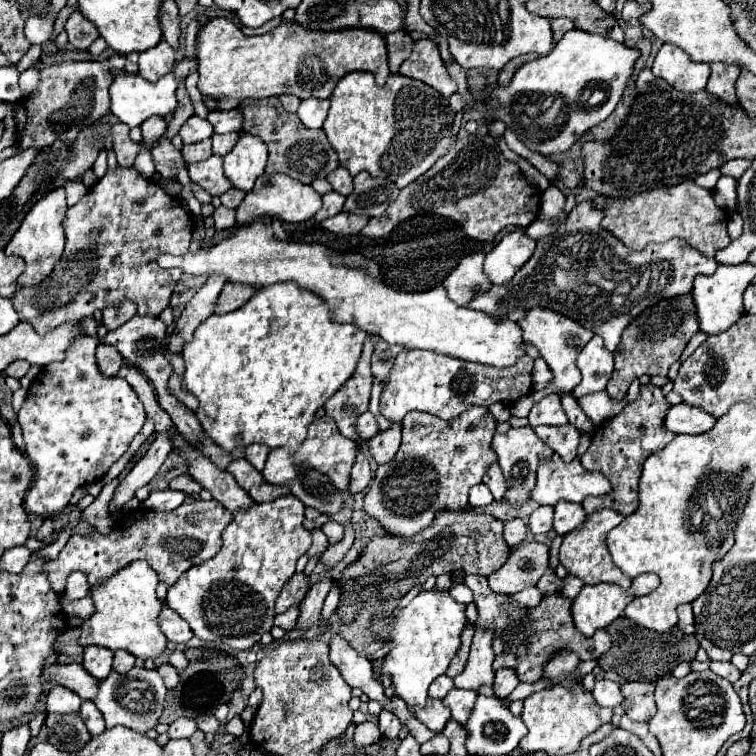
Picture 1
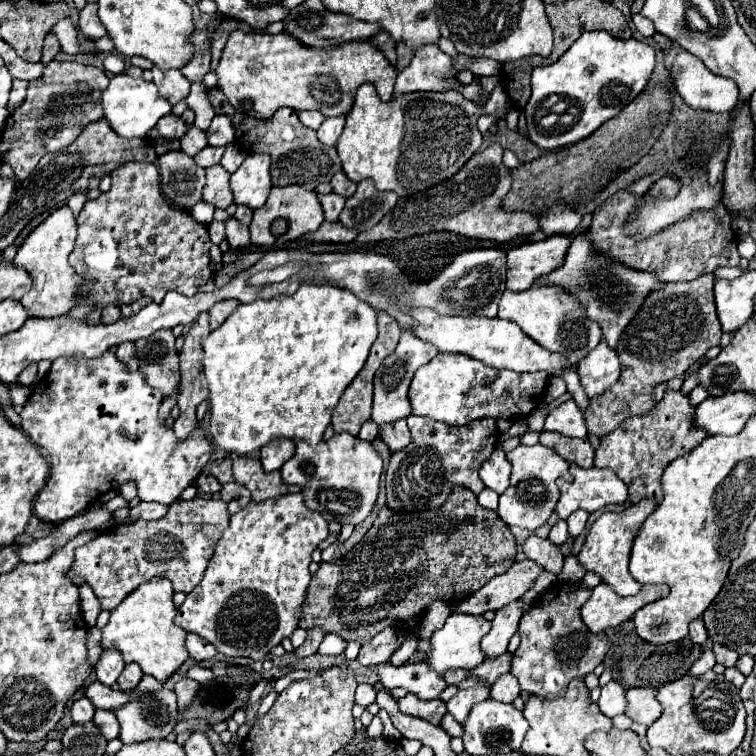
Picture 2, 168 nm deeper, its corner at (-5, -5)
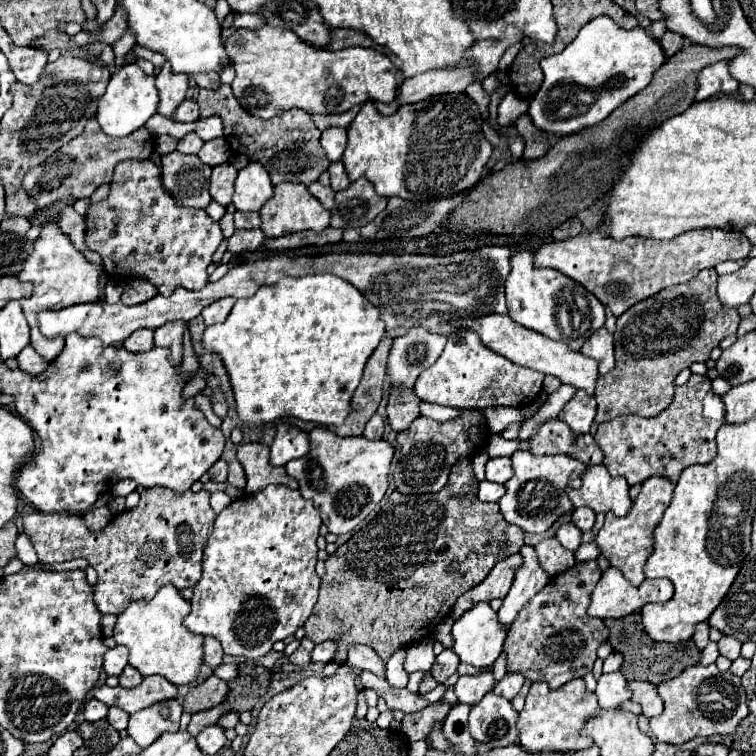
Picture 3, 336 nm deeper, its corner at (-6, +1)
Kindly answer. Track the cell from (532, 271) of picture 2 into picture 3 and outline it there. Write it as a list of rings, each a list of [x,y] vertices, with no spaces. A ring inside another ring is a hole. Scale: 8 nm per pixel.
[[[602,220],[598,226],[590,228],[588,232],[580,232],[574,238],[542,244],[538,250],[534,250],[534,266],[560,270],[568,278],[582,284],[588,292],[592,292],[612,310],[614,316],[620,316],[636,302],[660,292],[664,286],[692,280],[704,268],[714,268],[724,260],[748,258],[752,246],[742,232],[720,228],[688,230],[686,234],[680,234],[672,240],[614,240],[606,234],[604,228],[606,224]]]

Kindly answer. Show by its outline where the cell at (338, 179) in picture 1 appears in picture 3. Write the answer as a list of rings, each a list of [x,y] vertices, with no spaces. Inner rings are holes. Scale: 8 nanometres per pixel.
[[[342,162],[330,164],[328,172],[330,172],[330,186],[332,186],[336,192],[340,192],[340,190],[344,190],[344,188],[350,186],[350,178],[348,178]]]

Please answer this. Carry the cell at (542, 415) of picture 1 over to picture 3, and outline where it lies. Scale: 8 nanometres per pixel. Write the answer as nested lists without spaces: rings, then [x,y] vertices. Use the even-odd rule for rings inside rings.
[[[578,390],[570,402],[564,404],[558,418],[566,422],[574,432],[586,434],[594,422],[596,414],[596,398],[586,394],[584,390]]]

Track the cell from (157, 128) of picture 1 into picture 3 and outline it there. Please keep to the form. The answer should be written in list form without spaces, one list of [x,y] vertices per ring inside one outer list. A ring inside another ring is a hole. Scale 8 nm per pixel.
[[[184,100],[172,114],[172,120],[174,122],[194,122],[198,120],[200,114],[198,114],[198,104],[194,100]]]

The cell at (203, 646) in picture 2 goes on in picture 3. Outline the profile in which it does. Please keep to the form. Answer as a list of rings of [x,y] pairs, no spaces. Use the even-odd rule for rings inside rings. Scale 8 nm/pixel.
[[[206,636],[204,638],[204,662],[210,666],[210,668],[216,668],[222,664],[222,646],[220,642],[216,642],[216,638],[212,636]]]

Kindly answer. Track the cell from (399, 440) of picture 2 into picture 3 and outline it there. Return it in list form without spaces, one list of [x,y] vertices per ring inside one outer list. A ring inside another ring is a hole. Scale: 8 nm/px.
[[[392,390],[388,406],[386,406],[390,428],[394,432],[408,430],[410,422],[414,418],[418,418],[418,404],[420,404],[420,398],[416,398],[414,392],[412,394],[400,394],[398,390]]]

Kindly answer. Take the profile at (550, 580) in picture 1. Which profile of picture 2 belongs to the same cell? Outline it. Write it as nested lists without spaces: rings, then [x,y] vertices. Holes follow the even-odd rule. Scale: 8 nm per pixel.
[[[529,536],[523,544],[523,552],[527,558],[531,558],[533,562],[537,562],[543,570],[559,574],[563,568],[563,554],[559,550],[559,546],[551,544],[551,540],[543,540],[537,536]]]

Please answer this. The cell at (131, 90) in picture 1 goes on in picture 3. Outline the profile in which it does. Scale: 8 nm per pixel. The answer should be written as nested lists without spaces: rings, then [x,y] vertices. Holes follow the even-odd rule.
[[[124,64],[112,74],[104,96],[98,100],[96,118],[108,136],[122,138],[144,126],[158,112],[158,102],[160,98],[154,84],[154,76],[144,74],[136,64]]]

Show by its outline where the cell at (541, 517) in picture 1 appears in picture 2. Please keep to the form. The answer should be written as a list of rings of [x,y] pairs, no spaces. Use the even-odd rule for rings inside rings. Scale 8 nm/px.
[[[559,520],[559,522],[551,528],[549,540],[551,540],[553,544],[557,544],[557,546],[561,546],[563,542],[569,540],[569,532],[567,532],[567,522],[565,522],[565,520]]]

